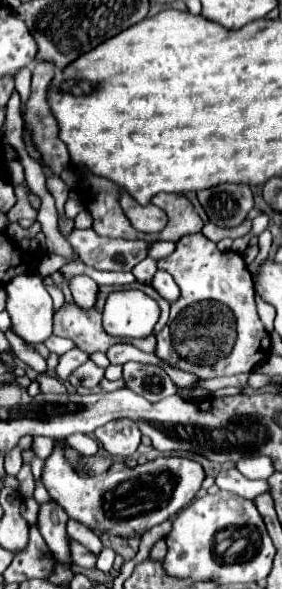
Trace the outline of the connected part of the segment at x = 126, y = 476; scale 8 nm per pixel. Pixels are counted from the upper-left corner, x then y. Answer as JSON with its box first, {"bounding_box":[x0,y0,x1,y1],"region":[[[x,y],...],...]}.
{"bounding_box":[43,443,203,537],"region":[[[59,443],[55,445],[53,455],[45,461],[43,469],[45,489],[71,519],[87,525],[93,531],[121,537],[143,535],[147,529],[163,523],[165,519],[173,519],[193,501],[203,479],[203,467],[185,457],[159,457],[135,467],[117,461],[105,473],[85,477],[69,467],[68,459],[63,457],[63,445]]]}

